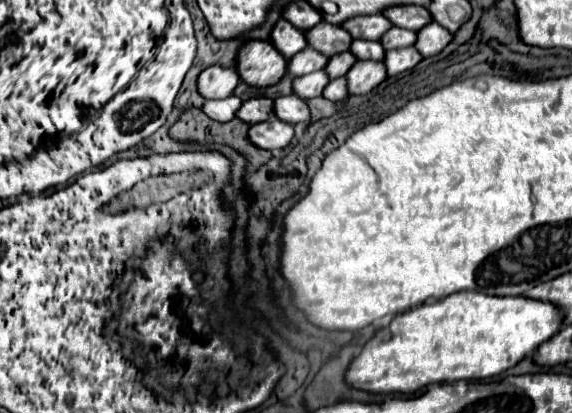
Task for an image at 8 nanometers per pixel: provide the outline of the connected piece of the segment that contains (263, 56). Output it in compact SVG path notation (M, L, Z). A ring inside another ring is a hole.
M251 40L239 50L237 72L249 86L267 88L287 74L287 64L287 58L271 42Z

